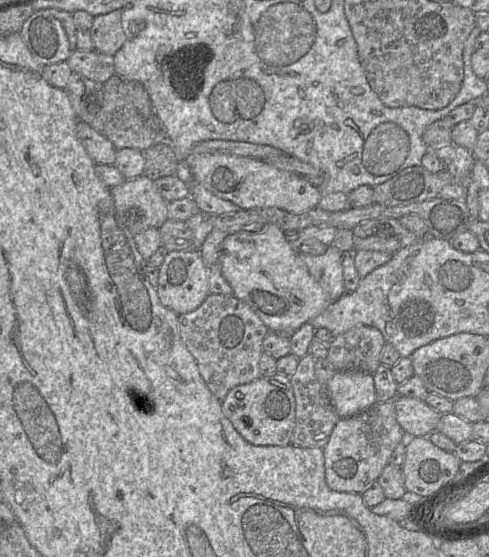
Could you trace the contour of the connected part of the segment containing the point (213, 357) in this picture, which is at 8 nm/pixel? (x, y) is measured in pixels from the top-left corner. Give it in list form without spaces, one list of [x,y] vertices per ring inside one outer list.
[[[209,293],[197,309],[179,315],[179,330],[206,386],[218,400],[222,401],[233,387],[261,377],[262,343],[270,330],[249,305],[234,295]]]

